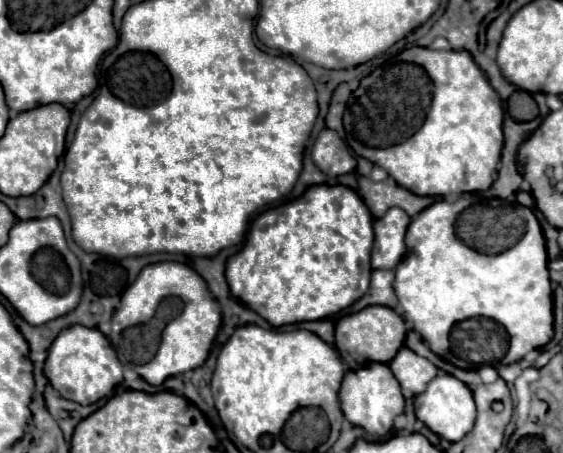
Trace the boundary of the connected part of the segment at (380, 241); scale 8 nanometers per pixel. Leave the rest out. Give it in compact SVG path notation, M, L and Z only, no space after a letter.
M389 209L381 219L375 221L375 241L371 249L373 269L395 269L405 255L405 231L411 217L403 209Z

